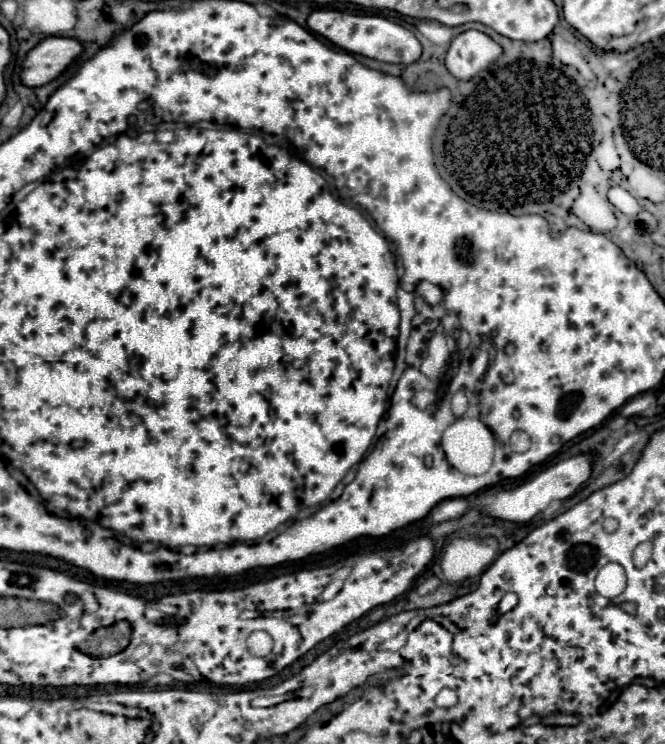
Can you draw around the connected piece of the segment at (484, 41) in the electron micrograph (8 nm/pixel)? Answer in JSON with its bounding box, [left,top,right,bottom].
[446,30,502,80]

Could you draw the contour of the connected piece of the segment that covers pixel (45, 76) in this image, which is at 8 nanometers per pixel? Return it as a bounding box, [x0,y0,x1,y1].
[20,36,82,86]

